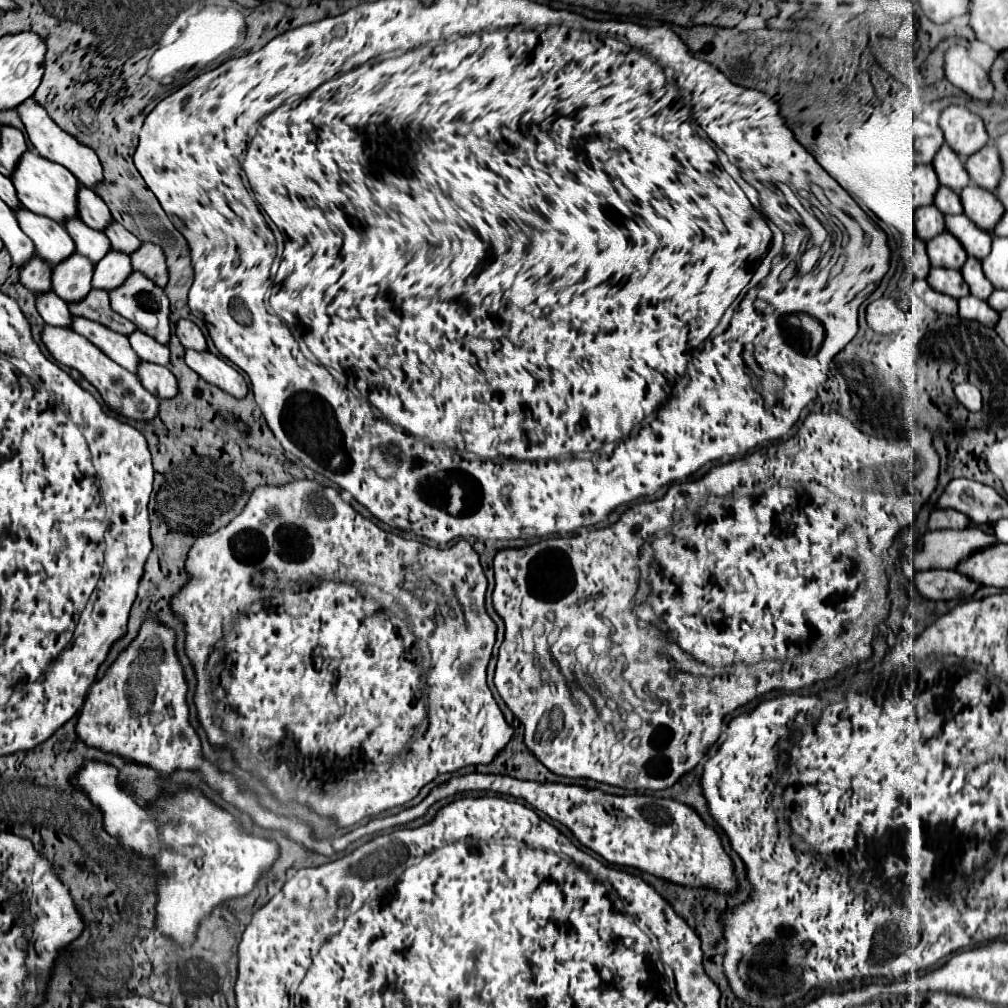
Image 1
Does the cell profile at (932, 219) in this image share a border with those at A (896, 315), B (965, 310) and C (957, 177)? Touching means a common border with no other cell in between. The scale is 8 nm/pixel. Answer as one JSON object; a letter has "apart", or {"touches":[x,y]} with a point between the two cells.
{"A":"apart","B":"apart","C":"apart"}

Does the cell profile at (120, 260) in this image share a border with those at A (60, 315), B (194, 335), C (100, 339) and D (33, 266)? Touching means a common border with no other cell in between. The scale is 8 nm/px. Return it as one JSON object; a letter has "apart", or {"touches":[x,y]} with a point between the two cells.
{"A":"apart","B":"apart","C":"apart","D":"apart"}

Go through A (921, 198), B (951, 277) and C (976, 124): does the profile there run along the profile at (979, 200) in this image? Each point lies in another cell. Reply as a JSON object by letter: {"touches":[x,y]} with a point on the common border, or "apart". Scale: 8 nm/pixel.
{"A":"apart","B":"apart","C":"apart"}

